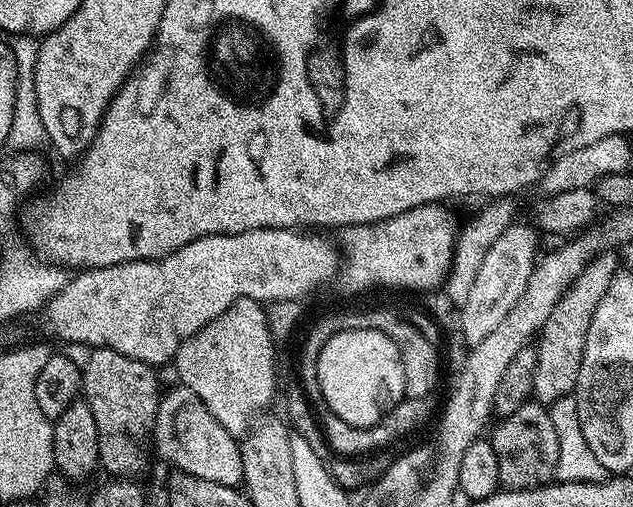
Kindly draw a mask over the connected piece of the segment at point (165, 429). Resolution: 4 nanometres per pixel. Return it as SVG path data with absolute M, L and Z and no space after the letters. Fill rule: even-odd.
M174 384L174 389L165 389L157 417L153 421L151 445L157 448L157 453L169 465L174 465L174 470L190 473L204 481L231 485L234 487L242 484L241 475L241 446L238 438L233 437L224 429L203 407L203 403L195 391L191 391L183 384Z

